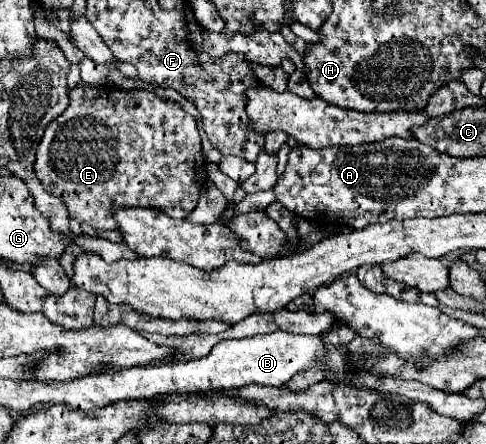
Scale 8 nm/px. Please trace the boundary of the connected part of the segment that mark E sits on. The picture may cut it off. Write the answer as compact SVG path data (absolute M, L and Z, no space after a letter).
M78 82L72 90L70 90L70 104L64 110L64 114L60 114L56 120L52 120L52 124L48 124L38 150L36 150L36 164L34 164L34 172L38 176L38 180L44 184L44 190L58 196L68 210L70 218L76 218L78 222L86 222L96 230L114 230L116 224L110 218L110 208L114 206L152 206L152 208L160 208L164 212L168 212L168 216L172 218L186 218L198 204L198 194L202 190L202 186L206 184L206 172L204 172L204 156L202 156L202 146L200 146L200 136L198 136L198 128L196 128L196 120L182 110L182 106L174 100L162 98L152 90L146 88L134 88L134 90L120 90L120 88L108 88L108 86L92 86L86 82Z

